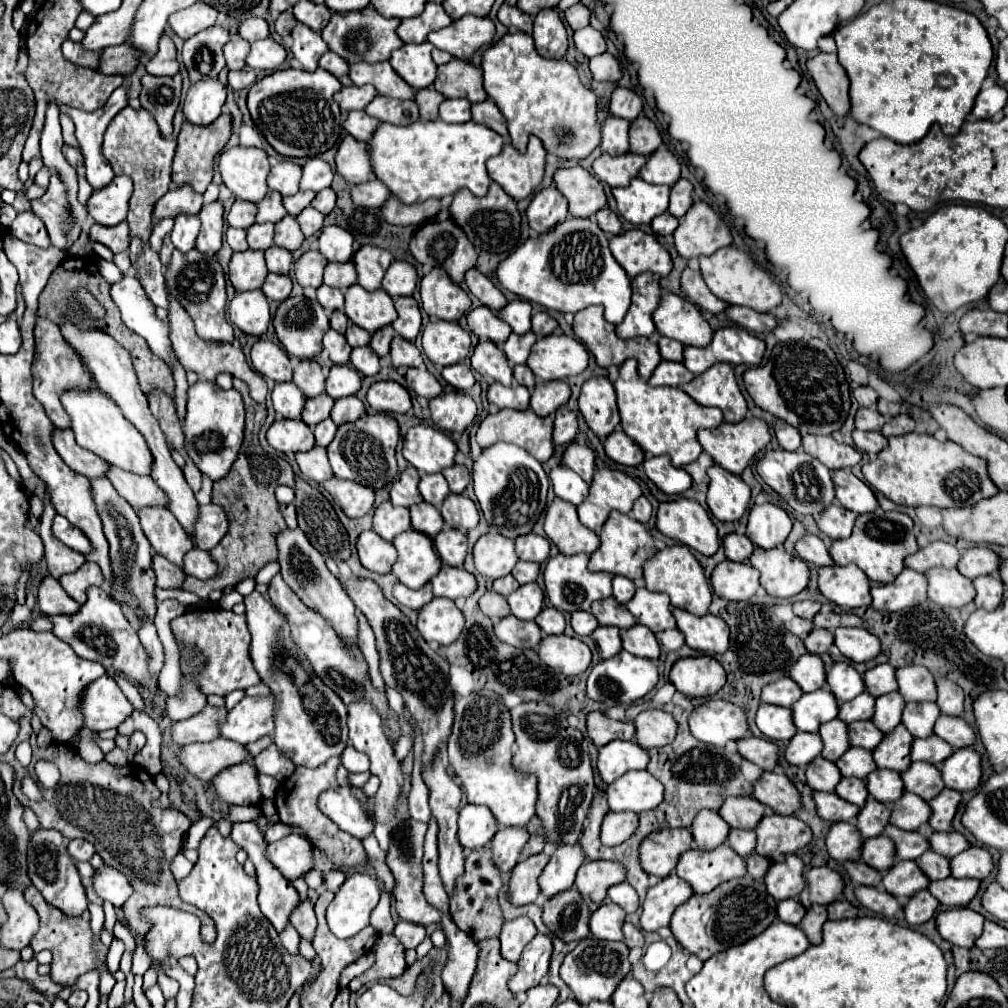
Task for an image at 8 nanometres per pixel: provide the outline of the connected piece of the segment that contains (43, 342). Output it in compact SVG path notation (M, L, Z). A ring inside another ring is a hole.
M38 318L34 336L36 336L36 360L32 364L34 396L44 406L44 410L48 412L48 416L52 418L52 422L58 428L70 428L70 416L66 414L66 410L60 404L60 394L66 390L90 390L92 386L96 386L94 378L90 374L90 370L86 370L86 364L82 362L80 354L68 346L60 328L54 322L50 322L46 318Z

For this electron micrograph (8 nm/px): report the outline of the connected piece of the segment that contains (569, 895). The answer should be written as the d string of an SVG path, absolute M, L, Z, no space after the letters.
M570 888L562 894L556 894L544 904L544 924L564 942L582 940L588 936L588 918L590 918L590 902L578 894L578 890Z

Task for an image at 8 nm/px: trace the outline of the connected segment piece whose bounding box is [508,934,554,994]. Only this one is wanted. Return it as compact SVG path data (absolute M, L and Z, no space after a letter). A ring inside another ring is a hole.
M536 934L534 940L524 948L518 960L518 972L508 982L514 994L522 994L542 982L550 968L552 948L552 938L548 934Z

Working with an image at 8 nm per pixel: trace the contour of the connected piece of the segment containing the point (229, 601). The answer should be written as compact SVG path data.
M233 590L230 593L223 592L222 598L218 601L218 605L223 610L230 611L235 604L241 603L243 600L244 597L236 592L236 590Z

